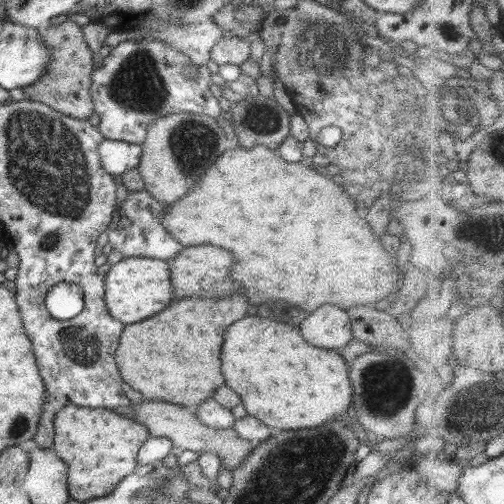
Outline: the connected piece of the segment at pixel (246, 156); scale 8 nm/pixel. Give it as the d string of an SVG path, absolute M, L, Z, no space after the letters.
M257 145L251 148L243 148L239 146L230 146L233 150L223 152L215 164L211 164L199 178L197 182L187 189L183 196L177 197L177 200L166 204L165 210L160 216L160 225L183 247L199 246L199 244L211 244L211 246L219 246L227 252L231 252L233 262L229 266L229 275L233 282L237 280L237 284L241 284L241 288L247 290L247 298L251 304L261 304L263 300L283 300L283 302L295 302L291 306L297 306L304 312L313 312L317 306L327 304L327 302L335 302L335 306L339 309L351 308L351 306L367 306L373 305L375 300L381 298L391 298L393 292L397 289L397 276L393 270L393 264L385 258L385 250L381 248L379 240L371 234L371 228L367 226L365 220L361 220L358 207L353 203L348 195L341 187L341 184L334 183L331 177L315 173L310 166L304 166L300 162L288 163L284 161L276 149L270 149L263 145Z

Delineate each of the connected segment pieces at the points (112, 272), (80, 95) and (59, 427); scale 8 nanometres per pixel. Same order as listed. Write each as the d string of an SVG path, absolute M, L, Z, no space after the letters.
M122 258L111 265L104 275L104 292L103 301L109 316L124 326L145 320L145 316L157 314L175 299L168 262L151 258Z
M69 19L57 25L48 24L45 28L38 30L38 40L48 50L45 70L39 78L20 89L31 101L46 104L69 118L87 119L93 114L89 87L94 67L92 52L83 40L81 26Z
M64 406L54 414L52 449L69 466L68 495L82 503L113 492L119 481L137 465L135 456L148 437L144 425L109 409Z

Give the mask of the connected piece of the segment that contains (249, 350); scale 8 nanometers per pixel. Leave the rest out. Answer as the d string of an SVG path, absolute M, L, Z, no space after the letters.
M249 316L233 322L225 332L225 342L221 346L220 370L225 378L225 384L239 394L241 404L247 414L263 422L272 431L289 430L289 428L313 428L331 420L335 414L345 412L352 401L351 384L345 372L345 364L341 356L331 350L313 348L307 344L297 328L287 324L271 322L271 318Z

